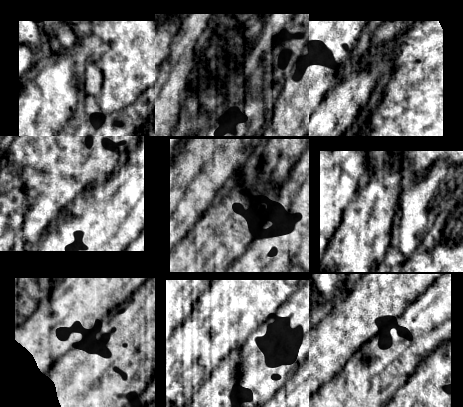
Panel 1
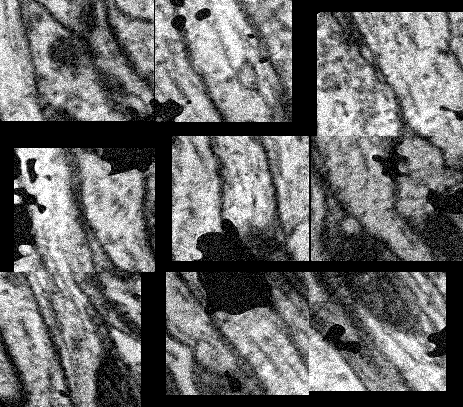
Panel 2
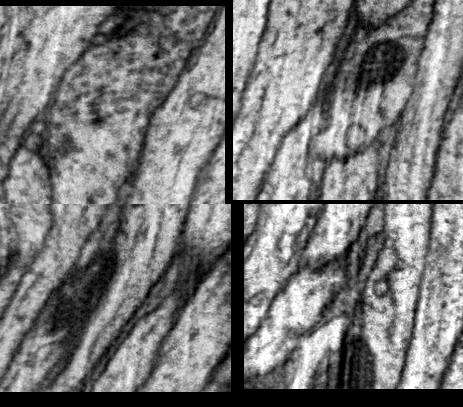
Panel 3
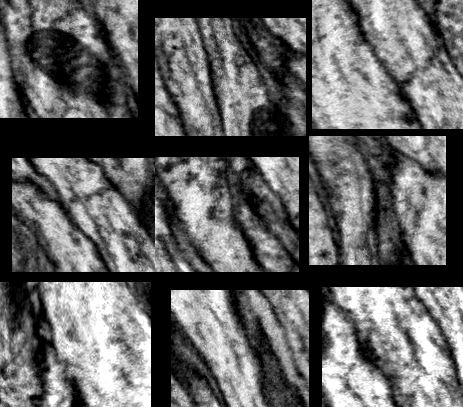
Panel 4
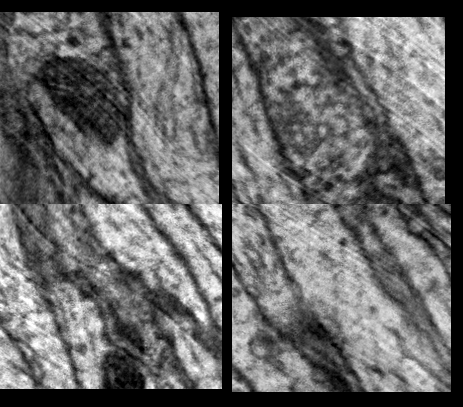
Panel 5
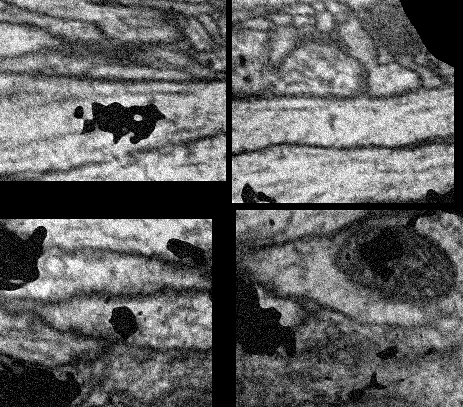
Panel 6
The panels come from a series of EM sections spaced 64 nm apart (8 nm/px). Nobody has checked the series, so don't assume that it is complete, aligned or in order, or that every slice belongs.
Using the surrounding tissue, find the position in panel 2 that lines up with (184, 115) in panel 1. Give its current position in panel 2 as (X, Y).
(335, 207)

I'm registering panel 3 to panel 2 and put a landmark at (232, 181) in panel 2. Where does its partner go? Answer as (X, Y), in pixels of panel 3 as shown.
(251, 183)

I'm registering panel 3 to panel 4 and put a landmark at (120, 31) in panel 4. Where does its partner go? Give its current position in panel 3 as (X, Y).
(324, 45)

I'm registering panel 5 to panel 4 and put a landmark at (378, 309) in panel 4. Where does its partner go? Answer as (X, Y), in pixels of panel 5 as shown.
(175, 160)

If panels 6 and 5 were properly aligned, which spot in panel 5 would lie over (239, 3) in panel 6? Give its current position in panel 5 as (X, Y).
(389, 100)

